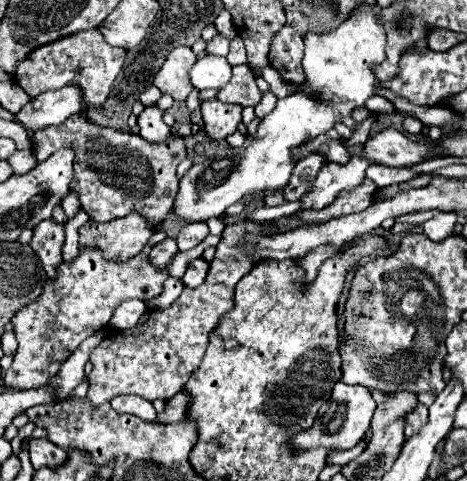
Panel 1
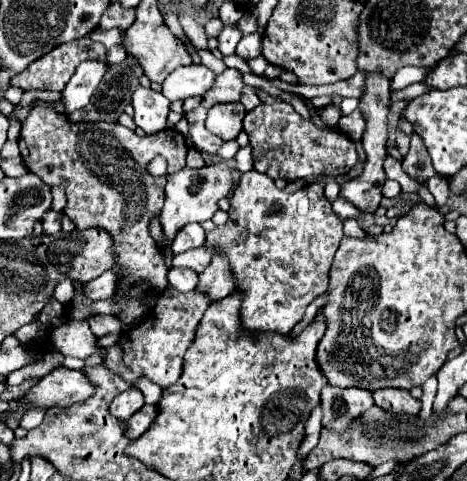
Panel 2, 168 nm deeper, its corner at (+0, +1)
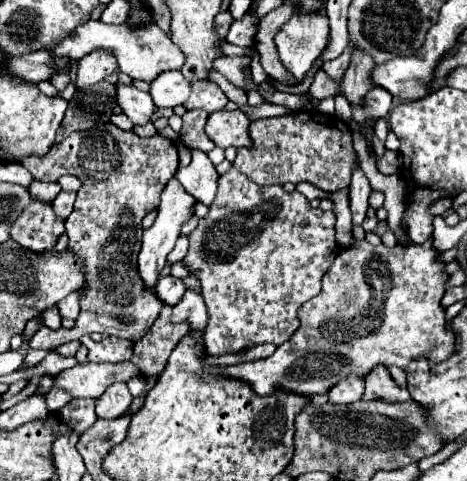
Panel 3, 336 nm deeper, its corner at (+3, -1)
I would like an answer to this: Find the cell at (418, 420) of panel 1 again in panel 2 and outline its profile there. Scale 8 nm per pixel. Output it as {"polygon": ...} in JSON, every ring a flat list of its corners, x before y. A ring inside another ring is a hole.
{"polygon":[[381,388,373,392,373,400,379,408,387,412,419,412,421,402,415,400,409,390,399,390,399,388]]}

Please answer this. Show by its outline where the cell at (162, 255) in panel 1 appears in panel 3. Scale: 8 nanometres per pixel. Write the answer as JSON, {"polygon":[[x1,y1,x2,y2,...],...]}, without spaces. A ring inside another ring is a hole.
{"polygon":[[82,290,80,292,72,292,68,298,60,300,56,306,62,314,62,318,72,318,76,320,78,314,80,314,80,298,82,298]]}

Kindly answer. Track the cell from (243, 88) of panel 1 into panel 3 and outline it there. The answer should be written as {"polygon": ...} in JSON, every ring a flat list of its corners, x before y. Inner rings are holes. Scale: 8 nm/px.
{"polygon":[[208,80,208,82,194,82,192,84,192,96,184,102,184,106,188,110,202,108,202,110,208,110,210,114,216,112,216,110,226,108,226,104,228,104,228,96,212,80]]}

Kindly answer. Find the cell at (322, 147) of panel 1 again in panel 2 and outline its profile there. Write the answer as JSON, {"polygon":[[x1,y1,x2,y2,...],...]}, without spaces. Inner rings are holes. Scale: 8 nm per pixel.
{"polygon":[[275,102,261,104,247,112,243,118,243,130,249,136,253,150,253,168,269,178,285,178,289,182,297,178,313,176,343,176,357,164,357,152,353,140,341,130,319,130,311,120,297,116,291,104]]}

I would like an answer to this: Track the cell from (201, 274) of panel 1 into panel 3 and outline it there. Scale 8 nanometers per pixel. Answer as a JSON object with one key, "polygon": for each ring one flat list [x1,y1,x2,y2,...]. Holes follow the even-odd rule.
{"polygon":[[162,276,158,282,156,282,156,296,164,302,164,304,176,304,180,302,180,298,184,296,186,292,186,286,180,278,174,278,174,276]]}

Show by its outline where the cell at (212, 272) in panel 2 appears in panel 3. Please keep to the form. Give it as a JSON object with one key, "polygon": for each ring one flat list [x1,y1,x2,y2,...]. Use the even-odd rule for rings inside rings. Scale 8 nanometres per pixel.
{"polygon":[[186,290,182,300,172,310,172,322,190,322,190,332,204,330,208,322,208,308,204,306,204,296,196,290]]}

